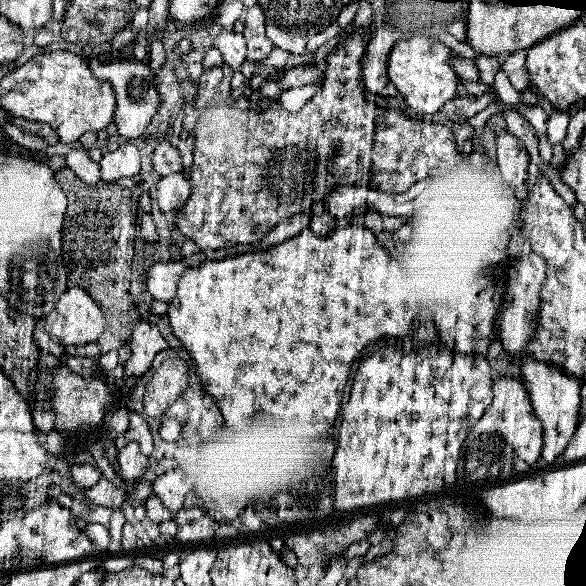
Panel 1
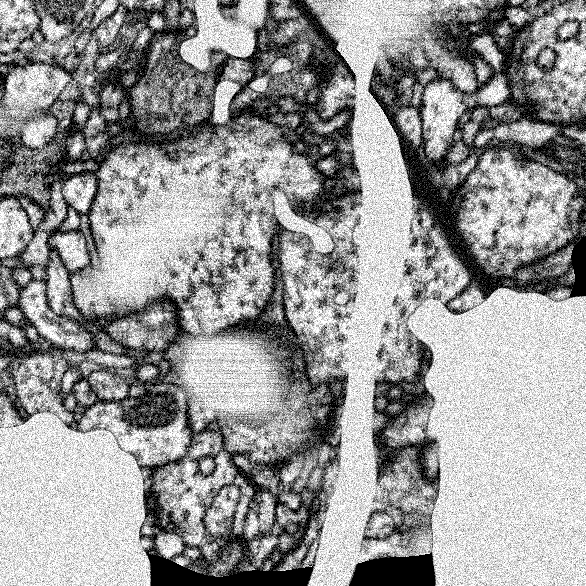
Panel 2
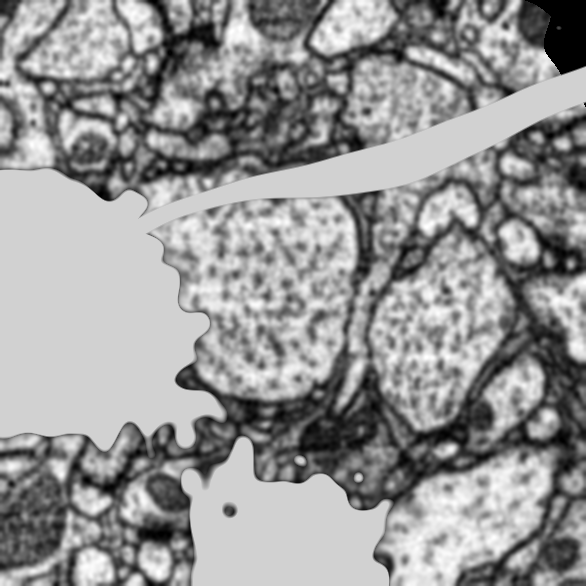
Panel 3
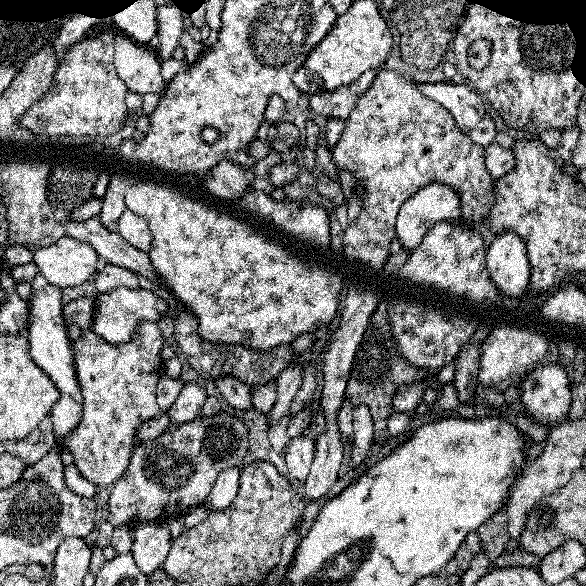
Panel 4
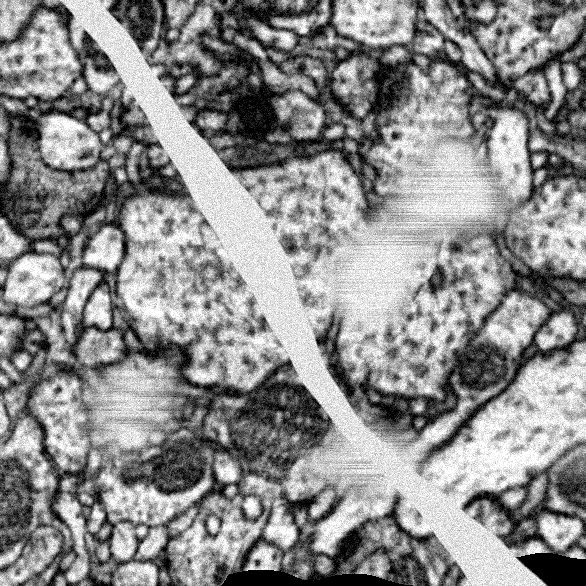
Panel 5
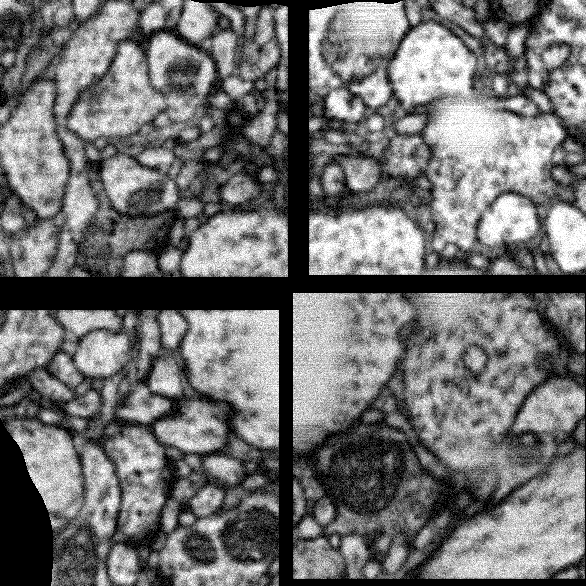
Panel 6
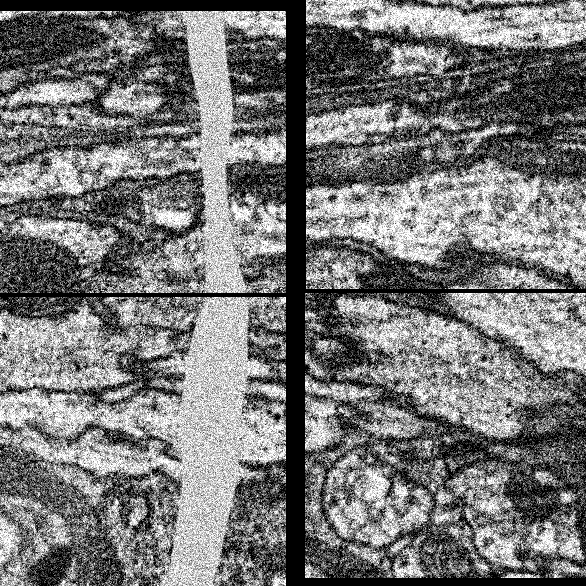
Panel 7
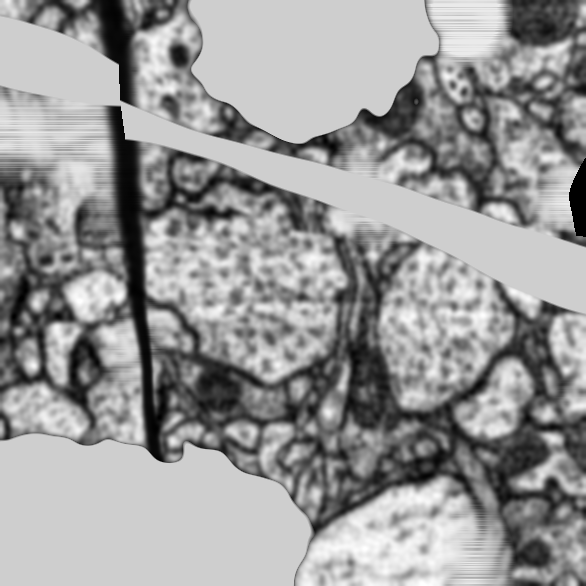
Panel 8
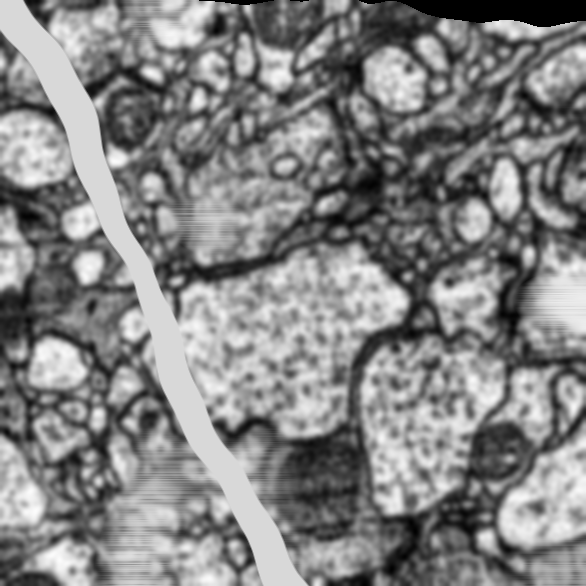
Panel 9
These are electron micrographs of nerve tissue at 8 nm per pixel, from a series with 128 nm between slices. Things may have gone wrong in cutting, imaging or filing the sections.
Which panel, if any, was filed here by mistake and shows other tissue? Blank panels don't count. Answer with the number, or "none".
7

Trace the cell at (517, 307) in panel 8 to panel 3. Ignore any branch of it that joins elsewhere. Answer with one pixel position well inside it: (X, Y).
(520, 245)

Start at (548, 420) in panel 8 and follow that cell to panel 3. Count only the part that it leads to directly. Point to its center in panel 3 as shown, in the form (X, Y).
(584, 308)

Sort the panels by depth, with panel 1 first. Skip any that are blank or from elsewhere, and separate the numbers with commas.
1, 9, 2, 5, 6, 3, 4, 8

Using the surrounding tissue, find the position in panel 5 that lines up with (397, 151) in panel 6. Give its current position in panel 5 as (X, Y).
(331, 97)

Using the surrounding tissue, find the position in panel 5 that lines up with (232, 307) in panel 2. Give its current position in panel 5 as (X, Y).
(260, 365)

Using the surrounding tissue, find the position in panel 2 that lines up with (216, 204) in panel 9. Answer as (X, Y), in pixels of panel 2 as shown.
(145, 76)

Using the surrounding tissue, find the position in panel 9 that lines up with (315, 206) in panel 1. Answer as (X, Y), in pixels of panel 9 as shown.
(309, 221)

